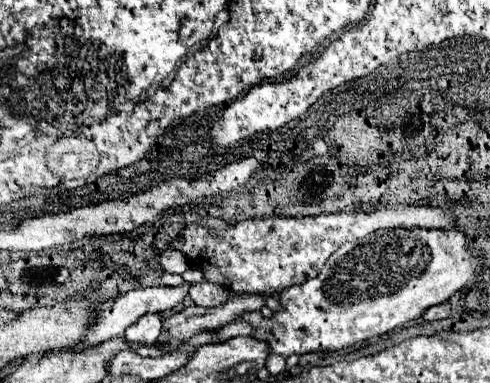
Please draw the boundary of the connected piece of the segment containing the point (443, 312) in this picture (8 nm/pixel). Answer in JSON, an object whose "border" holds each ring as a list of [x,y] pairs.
{"border":[[[444,302],[444,304],[440,304],[440,306],[434,306],[434,308],[428,308],[428,310],[422,314],[422,318],[428,320],[428,322],[432,322],[432,320],[442,320],[442,318],[448,318],[448,316],[450,316],[450,304],[448,304],[448,302]]]}

